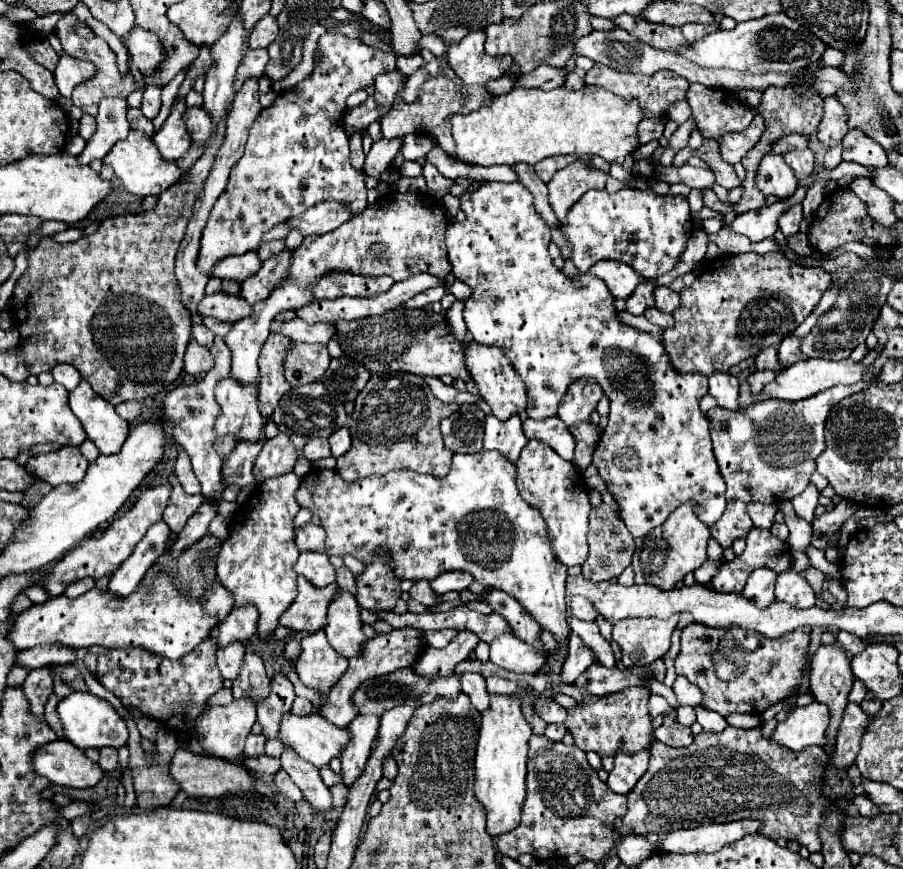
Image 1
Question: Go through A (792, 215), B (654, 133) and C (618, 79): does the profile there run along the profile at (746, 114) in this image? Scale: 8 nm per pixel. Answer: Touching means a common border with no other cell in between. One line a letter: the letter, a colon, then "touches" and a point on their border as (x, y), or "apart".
A: apart
B: apart
C: touches (686, 91)

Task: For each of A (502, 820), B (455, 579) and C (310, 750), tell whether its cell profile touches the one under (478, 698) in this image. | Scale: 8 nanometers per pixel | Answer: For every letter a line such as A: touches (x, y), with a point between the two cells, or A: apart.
A: touches (488, 704)
B: apart
C: apart

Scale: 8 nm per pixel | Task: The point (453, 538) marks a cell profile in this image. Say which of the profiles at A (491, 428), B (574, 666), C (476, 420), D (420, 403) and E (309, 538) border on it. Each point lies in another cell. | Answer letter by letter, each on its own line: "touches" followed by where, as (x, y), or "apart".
A: touches (501, 453)
B: touches (566, 653)
C: touches (467, 453)
D: touches (396, 469)
E: touches (325, 538)

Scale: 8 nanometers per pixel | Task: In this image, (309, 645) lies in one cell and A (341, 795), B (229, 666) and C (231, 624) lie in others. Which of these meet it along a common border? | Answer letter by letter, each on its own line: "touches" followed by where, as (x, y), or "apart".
A: apart
B: apart
C: apart

